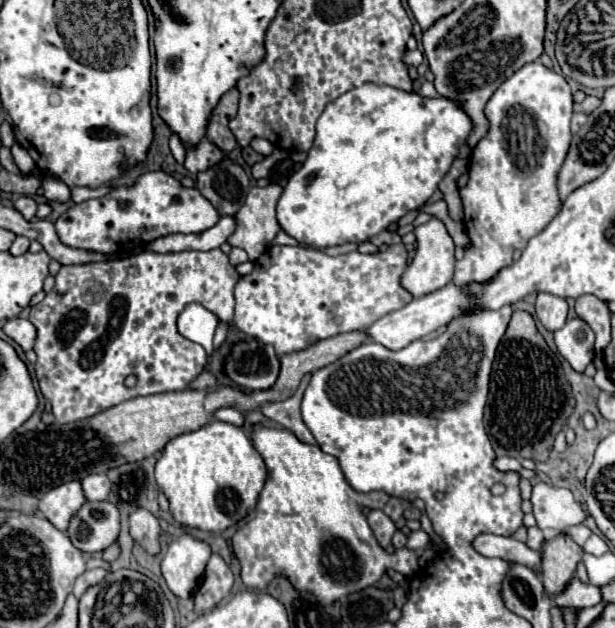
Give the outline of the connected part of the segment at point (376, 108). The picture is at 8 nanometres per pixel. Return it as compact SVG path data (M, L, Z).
M373 83L353 87L329 103L319 117L313 147L301 169L289 179L277 203L277 221L287 235L313 247L365 241L433 195L439 181L447 175L457 147L469 137L469 131L471 119L467 113L445 97L425 99L417 93Z

